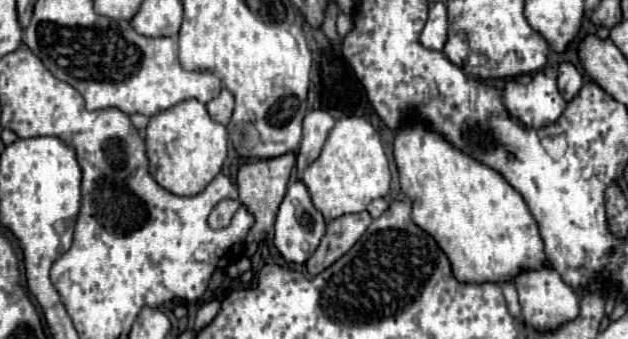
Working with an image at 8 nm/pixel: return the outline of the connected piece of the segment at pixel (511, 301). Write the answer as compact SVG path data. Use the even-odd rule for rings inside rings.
M503 282L503 284L501 284L501 288L503 288L503 296L505 296L505 302L507 302L507 306L509 306L511 316L519 316L519 314L521 314L521 310L519 310L521 306L519 306L517 290L515 290L513 282Z

